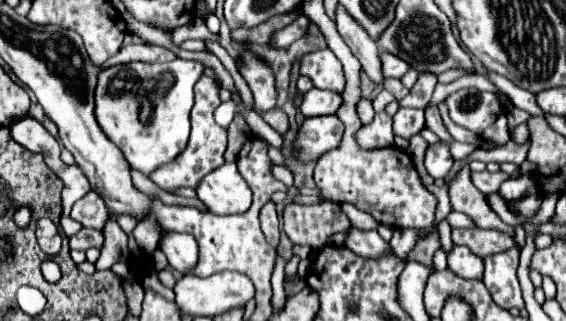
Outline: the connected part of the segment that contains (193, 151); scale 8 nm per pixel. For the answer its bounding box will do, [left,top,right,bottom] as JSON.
[148,75,226,191]

